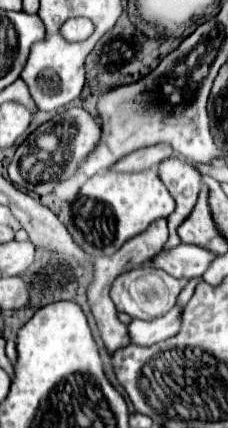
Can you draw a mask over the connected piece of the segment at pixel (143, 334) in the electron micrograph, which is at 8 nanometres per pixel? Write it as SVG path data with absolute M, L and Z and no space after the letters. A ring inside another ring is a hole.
M176 305L174 309L170 309L166 315L152 319L152 321L142 321L142 319L134 319L128 325L128 331L132 335L132 343L136 345L154 345L158 341L164 341L172 335L176 335L180 331L180 313L184 311L184 307Z

